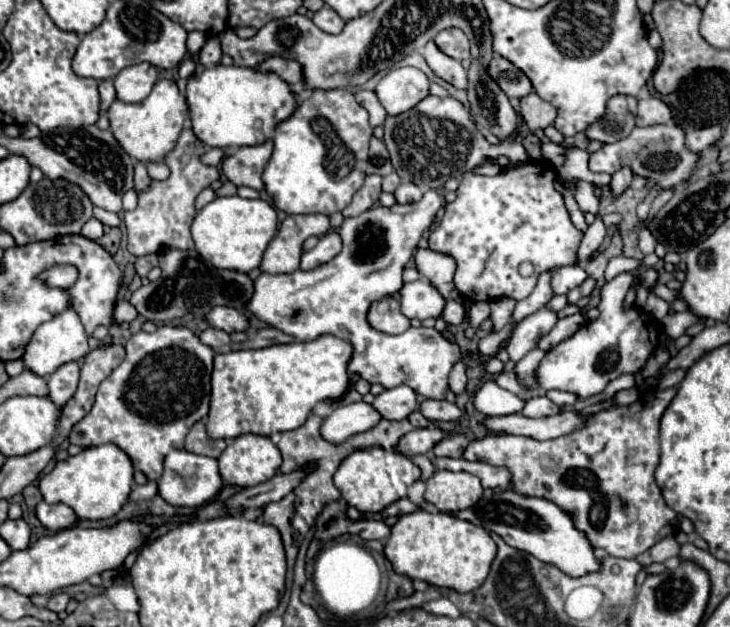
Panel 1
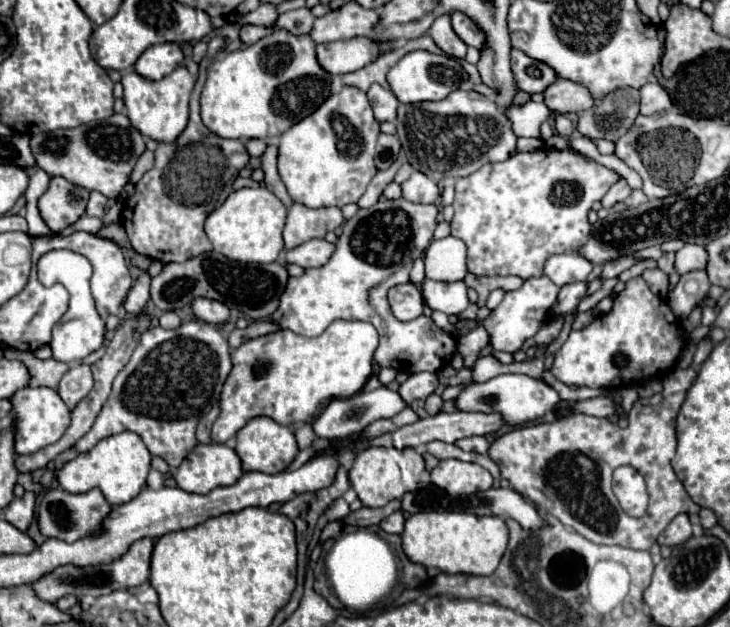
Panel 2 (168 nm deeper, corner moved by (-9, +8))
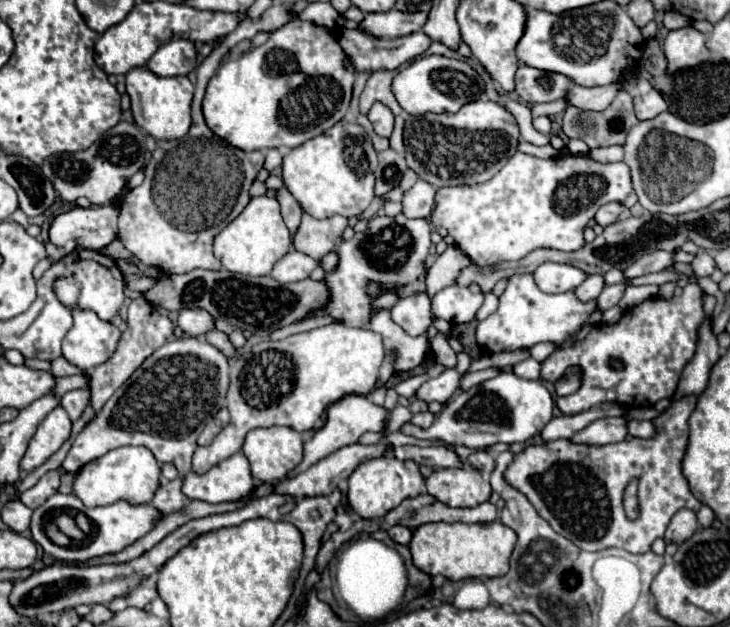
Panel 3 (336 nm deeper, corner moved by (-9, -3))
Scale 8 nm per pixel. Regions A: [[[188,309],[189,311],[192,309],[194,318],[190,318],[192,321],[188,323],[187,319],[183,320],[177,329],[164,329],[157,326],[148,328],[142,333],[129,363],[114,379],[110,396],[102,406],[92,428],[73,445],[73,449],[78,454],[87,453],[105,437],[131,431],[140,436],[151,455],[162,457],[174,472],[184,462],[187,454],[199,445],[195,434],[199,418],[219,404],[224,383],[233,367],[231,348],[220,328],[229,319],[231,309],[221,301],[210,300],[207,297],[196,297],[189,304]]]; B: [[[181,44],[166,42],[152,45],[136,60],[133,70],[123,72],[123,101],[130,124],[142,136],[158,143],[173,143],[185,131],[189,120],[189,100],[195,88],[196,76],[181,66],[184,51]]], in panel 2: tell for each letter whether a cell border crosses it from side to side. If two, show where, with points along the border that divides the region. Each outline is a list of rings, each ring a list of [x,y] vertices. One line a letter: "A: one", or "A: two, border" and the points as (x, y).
A: two, border (193, 318), (206, 322), (219, 327)
B: two, border (180, 66), (178, 65), (169, 73), (156, 80), (145, 78), (133, 70)

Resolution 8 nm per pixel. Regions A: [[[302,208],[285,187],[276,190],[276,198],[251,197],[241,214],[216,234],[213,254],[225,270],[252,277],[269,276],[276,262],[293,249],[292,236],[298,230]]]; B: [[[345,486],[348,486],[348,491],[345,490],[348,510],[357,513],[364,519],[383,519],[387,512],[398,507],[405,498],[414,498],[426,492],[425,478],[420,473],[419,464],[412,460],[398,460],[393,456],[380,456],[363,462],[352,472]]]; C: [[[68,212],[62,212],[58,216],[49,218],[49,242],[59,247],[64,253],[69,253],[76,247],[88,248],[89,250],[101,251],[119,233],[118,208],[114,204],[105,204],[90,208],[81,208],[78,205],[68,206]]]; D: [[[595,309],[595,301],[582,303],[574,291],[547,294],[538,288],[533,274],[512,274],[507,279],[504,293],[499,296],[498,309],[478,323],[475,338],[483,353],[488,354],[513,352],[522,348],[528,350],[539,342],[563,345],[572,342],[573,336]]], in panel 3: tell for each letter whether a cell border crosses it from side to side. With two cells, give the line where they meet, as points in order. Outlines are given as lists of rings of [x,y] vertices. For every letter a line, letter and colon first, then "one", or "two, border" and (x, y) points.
A: two, border (276, 198), (281, 218), (292, 235)
B: one
C: one
D: one

